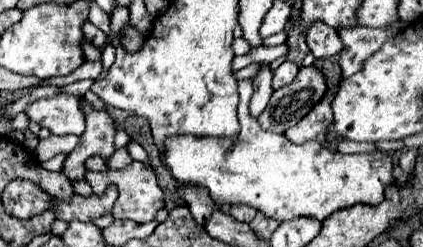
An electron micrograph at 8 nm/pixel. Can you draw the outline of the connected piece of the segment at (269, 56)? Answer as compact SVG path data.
M287 43L277 45L277 47L257 47L257 49L251 49L247 55L243 57L235 57L233 59L233 67L235 71L251 65L251 63L257 63L257 65L263 65L263 63L273 63L275 59L281 59L281 57L286 56L289 52L289 46Z

